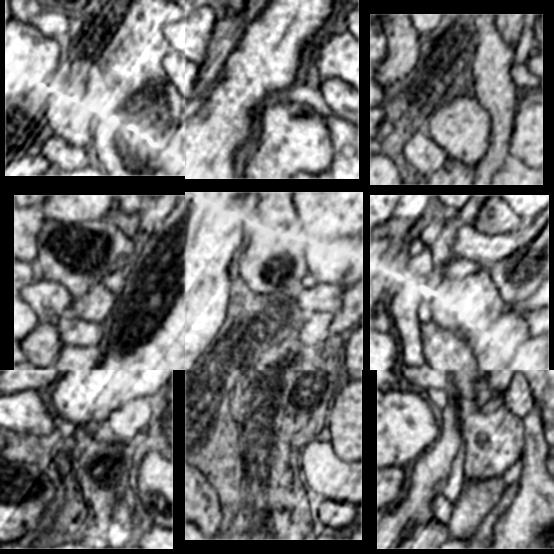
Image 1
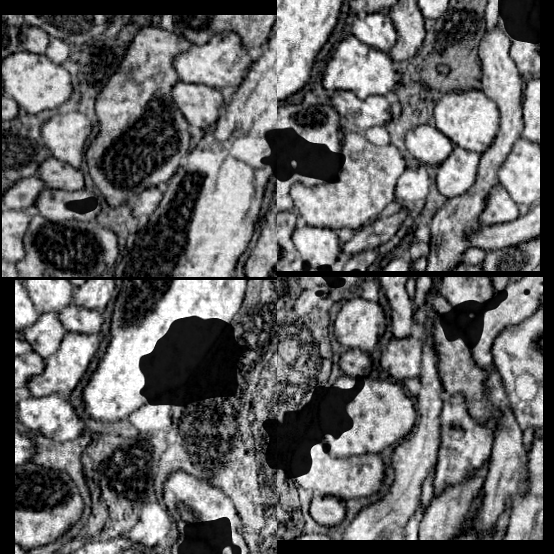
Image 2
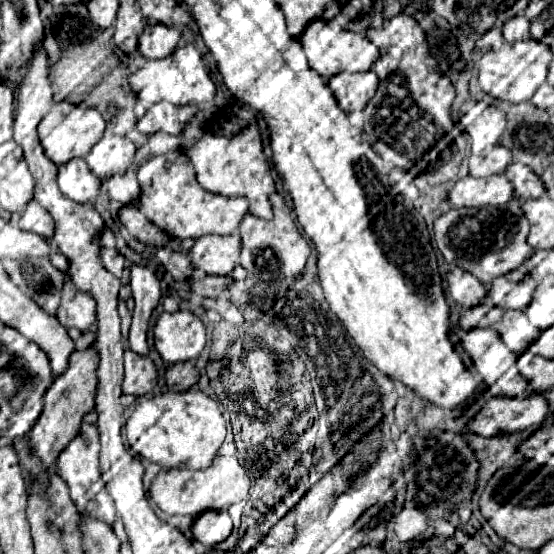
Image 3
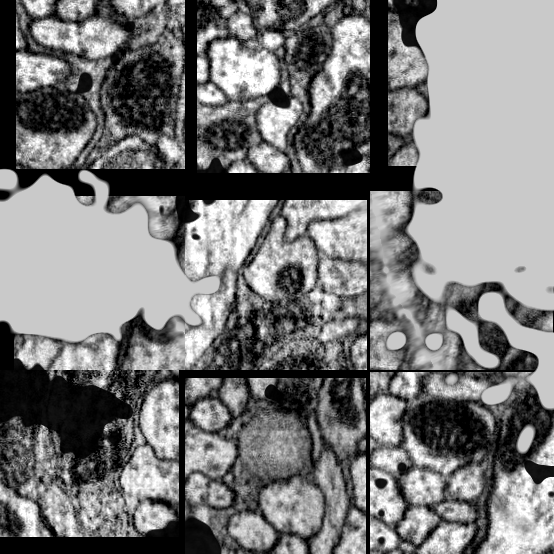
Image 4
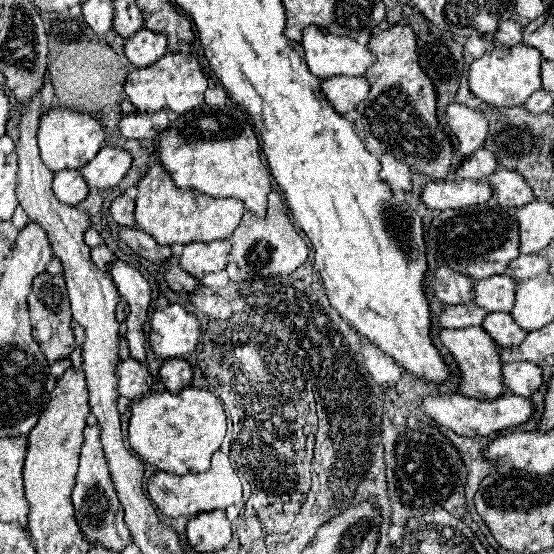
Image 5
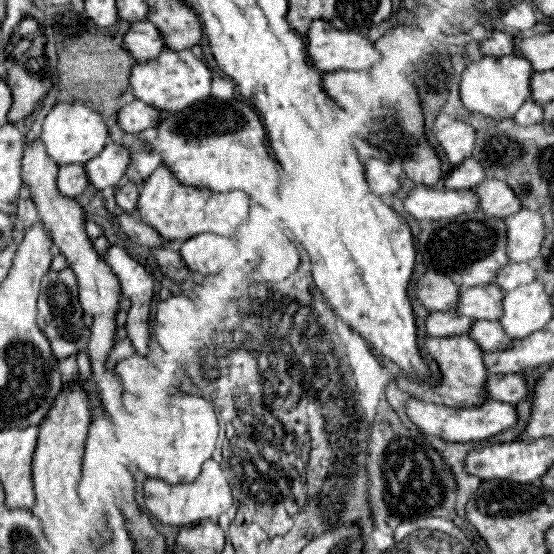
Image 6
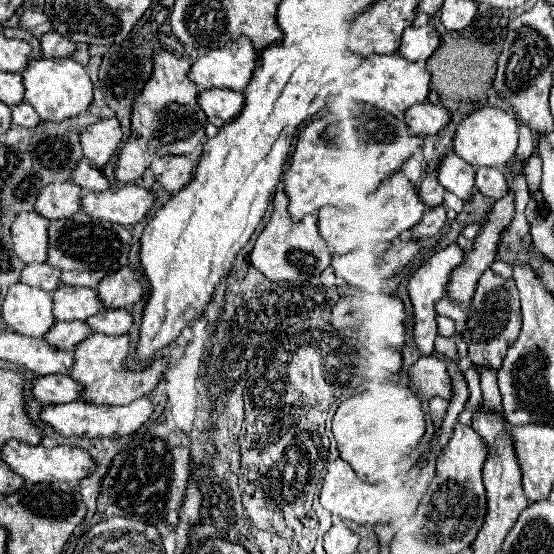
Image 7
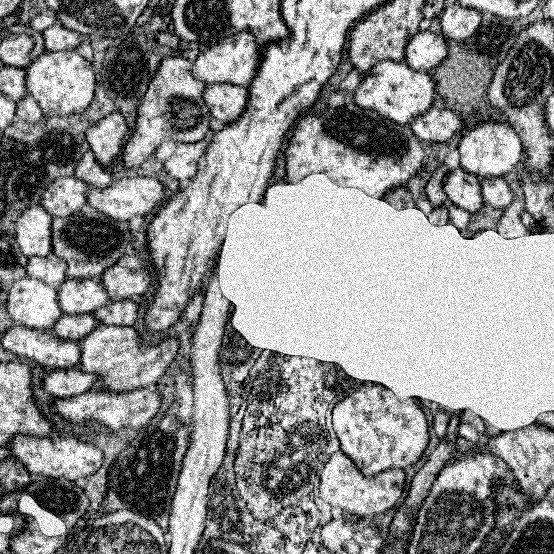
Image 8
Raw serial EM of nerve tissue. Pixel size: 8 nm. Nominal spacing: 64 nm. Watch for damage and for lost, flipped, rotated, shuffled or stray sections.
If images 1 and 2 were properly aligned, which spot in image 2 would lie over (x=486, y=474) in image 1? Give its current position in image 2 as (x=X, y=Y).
(x=461, y=462)

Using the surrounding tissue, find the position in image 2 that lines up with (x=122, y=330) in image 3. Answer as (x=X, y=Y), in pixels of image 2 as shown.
(x=419, y=316)

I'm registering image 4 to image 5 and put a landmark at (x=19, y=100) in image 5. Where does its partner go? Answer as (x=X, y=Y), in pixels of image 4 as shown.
(x=343, y=470)

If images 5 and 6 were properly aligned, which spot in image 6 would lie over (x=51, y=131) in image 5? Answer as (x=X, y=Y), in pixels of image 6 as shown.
(x=57, y=123)

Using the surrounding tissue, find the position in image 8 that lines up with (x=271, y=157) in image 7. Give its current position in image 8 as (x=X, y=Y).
(x=270, y=149)

